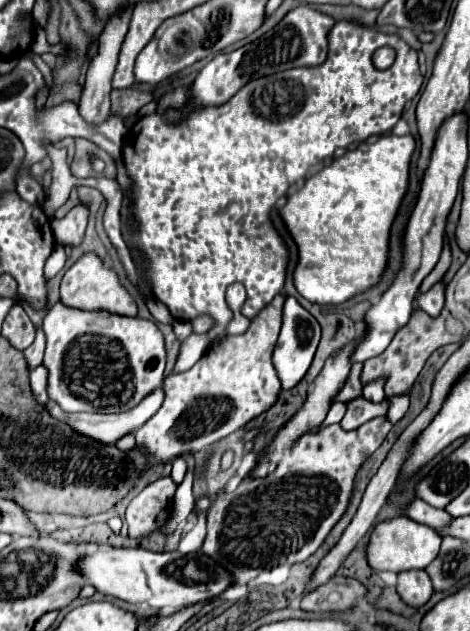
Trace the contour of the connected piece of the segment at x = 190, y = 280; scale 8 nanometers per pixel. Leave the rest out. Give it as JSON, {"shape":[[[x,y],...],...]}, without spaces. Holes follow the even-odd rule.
{"shape":[[[337,22],[333,28],[331,28],[331,34],[329,34],[329,52],[327,52],[327,60],[319,66],[309,66],[309,68],[291,68],[291,70],[285,70],[285,72],[279,72],[279,74],[273,74],[273,76],[263,76],[263,78],[257,78],[253,82],[249,82],[247,86],[243,86],[227,104],[223,106],[217,106],[217,108],[203,108],[203,110],[197,110],[191,114],[191,118],[187,122],[181,122],[179,126],[171,126],[167,124],[161,114],[165,108],[181,108],[181,96],[189,96],[189,88],[177,88],[169,94],[165,94],[161,100],[159,100],[159,110],[151,116],[145,116],[145,118],[139,118],[135,122],[133,128],[129,128],[127,132],[127,138],[125,138],[125,146],[123,146],[123,158],[125,158],[125,164],[127,164],[127,172],[129,176],[133,178],[133,206],[135,206],[135,216],[139,220],[139,232],[135,236],[129,236],[125,234],[125,240],[129,244],[137,244],[149,258],[149,278],[151,278],[151,284],[153,284],[153,294],[157,300],[161,300],[163,304],[169,306],[171,314],[177,318],[177,320],[193,320],[201,314],[205,316],[211,316],[215,320],[215,326],[207,332],[209,343],[223,338],[227,338],[227,326],[229,322],[233,320],[233,312],[231,308],[227,306],[225,302],[225,290],[229,284],[233,282],[241,282],[245,284],[247,288],[247,302],[243,304],[243,310],[241,314],[247,316],[249,320],[255,318],[255,314],[259,314],[259,310],[263,310],[273,298],[275,294],[281,292],[281,288],[285,286],[285,278],[287,278],[287,266],[289,266],[289,248],[287,248],[287,242],[283,240],[283,236],[275,230],[273,222],[271,222],[271,210],[275,206],[275,202],[279,200],[279,196],[285,196],[287,190],[309,176],[311,168],[317,168],[319,164],[323,164],[325,158],[333,158],[335,150],[345,150],[349,148],[353,142],[363,142],[367,140],[369,136],[375,136],[375,134],[385,134],[389,132],[401,118],[401,112],[403,112],[403,106],[407,100],[411,100],[419,88],[423,84],[423,76],[419,72],[419,64],[417,64],[417,52],[407,46],[399,36],[395,34],[383,34],[379,30],[369,30],[369,28],[361,28],[361,26],[353,26],[349,22]],[[383,46],[389,46],[397,52],[397,58],[395,58],[395,64],[387,70],[377,70],[373,66],[373,52],[383,48]]]}

